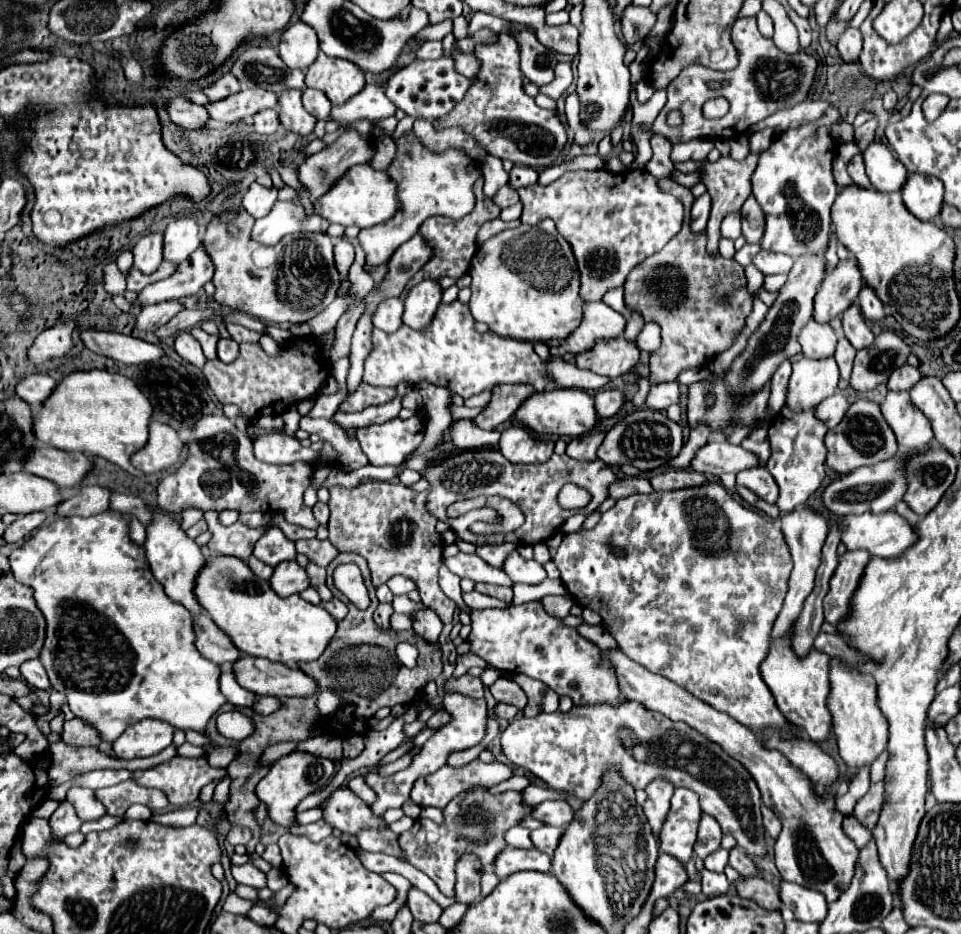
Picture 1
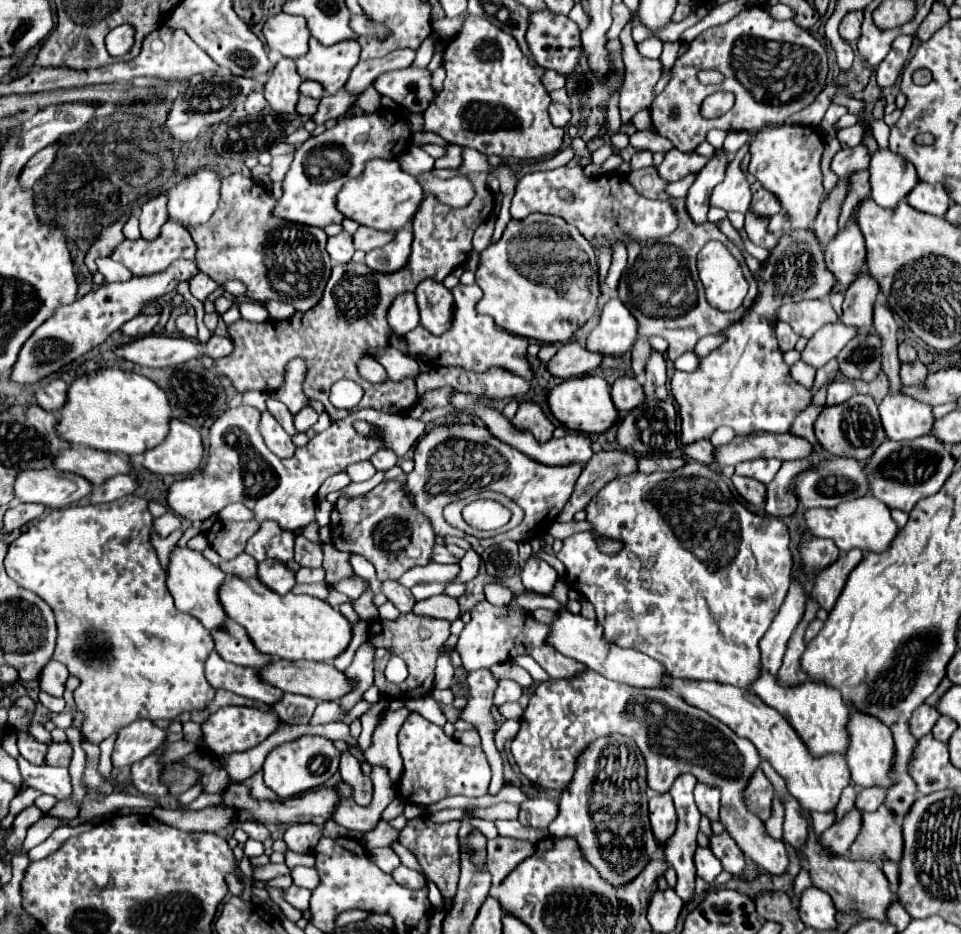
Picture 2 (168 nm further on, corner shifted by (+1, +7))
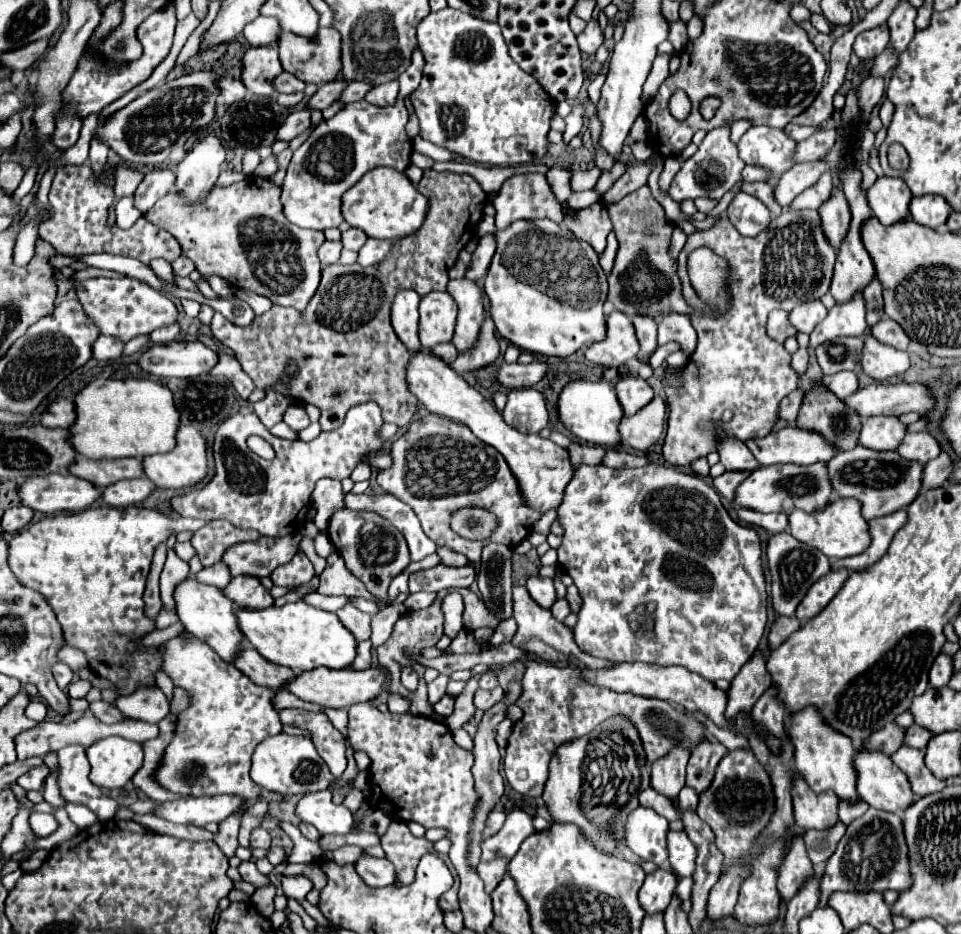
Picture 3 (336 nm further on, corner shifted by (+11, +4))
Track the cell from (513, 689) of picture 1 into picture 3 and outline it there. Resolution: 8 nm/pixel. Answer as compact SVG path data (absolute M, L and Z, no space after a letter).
M497 687L497 689L493 689L493 691L477 689L477 691L475 691L475 707L481 709L481 711L485 711L487 707L493 707L493 705L501 699L501 695L503 695L503 689L501 689L501 687Z

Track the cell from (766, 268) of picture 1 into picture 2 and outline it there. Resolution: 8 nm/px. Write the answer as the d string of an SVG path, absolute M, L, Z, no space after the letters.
M751 212L745 214L745 232L747 232L747 238L755 244L755 246L761 246L765 250L773 250L777 246L777 238L773 234L767 232L767 218L759 218Z

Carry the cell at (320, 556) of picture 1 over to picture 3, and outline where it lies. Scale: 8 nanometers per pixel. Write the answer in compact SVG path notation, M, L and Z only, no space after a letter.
M297 553L289 563L277 567L269 577L273 585L301 587L315 577L315 571L313 571L313 563L303 553Z

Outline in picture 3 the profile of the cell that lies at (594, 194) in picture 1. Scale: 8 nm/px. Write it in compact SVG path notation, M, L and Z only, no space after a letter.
M525 173L525 175L515 175L509 177L501 189L499 195L493 199L495 207L495 227L505 229L511 223L519 219L551 219L555 223L561 223L561 211L559 211L559 201L551 191L551 185L547 183L547 177L543 173Z

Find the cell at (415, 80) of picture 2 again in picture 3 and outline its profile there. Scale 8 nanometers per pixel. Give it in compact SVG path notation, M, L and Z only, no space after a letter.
M363 81L349 83L349 85L343 89L343 93L341 93L339 101L341 101L343 105L353 103L353 101L359 101L359 99L363 99L363 97L365 97L365 93L367 93L369 89L371 89L371 85L369 85L369 83L363 83Z

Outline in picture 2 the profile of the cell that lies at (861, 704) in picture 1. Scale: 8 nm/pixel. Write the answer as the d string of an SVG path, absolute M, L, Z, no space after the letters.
M851 710L849 712L849 722L847 722L847 734L849 734L849 748L845 752L847 766L851 770L851 778L855 784L861 784L865 788L869 786L881 786L889 788L889 768L893 764L893 736L889 732L889 726L885 726L881 720L865 714Z

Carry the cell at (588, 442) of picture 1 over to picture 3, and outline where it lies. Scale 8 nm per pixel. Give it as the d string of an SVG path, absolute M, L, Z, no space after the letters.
M419 351L409 357L405 381L407 389L427 407L427 411L467 425L483 443L495 447L505 457L513 477L517 479L519 493L527 507L545 513L561 505L565 487L573 475L569 455L563 447L539 435L523 435L509 427L499 415L499 411L493 407L493 403L489 403L479 391L467 385L461 375L457 375L441 357L433 355L431 351Z

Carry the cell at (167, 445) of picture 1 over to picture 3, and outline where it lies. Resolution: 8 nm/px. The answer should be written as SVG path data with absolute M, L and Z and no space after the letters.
M179 427L177 447L169 453L159 453L143 459L145 475L161 489L189 489L201 483L207 475L207 441L205 437L193 427Z

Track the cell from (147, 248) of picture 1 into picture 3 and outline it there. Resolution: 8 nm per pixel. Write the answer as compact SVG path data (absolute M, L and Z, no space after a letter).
M153 169L145 175L143 183L135 191L135 207L139 211L147 211L155 205L157 199L167 195L167 191L173 189L175 183L175 171L173 169Z

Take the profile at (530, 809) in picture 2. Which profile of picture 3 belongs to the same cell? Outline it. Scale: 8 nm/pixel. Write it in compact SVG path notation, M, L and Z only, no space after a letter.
M521 809L511 811L501 831L481 843L481 861L493 861L497 857L511 859L519 851L523 839L527 839L531 833L535 833L533 817Z

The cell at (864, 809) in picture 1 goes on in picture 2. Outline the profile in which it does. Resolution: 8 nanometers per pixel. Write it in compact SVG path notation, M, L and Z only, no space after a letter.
M859 808L849 810L839 822L835 822L831 828L827 828L821 834L821 840L825 840L825 844L829 844L829 848L833 848L833 852L841 852L847 854L851 844L857 840L859 832L861 832L861 824L863 824L863 812Z

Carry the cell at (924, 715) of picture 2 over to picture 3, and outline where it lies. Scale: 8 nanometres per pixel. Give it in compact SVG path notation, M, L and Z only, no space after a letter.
M889 723L887 727L871 733L863 741L863 747L867 751L877 751L879 749L879 751L891 755L901 747L901 741L903 741L903 727L897 727L895 723Z

